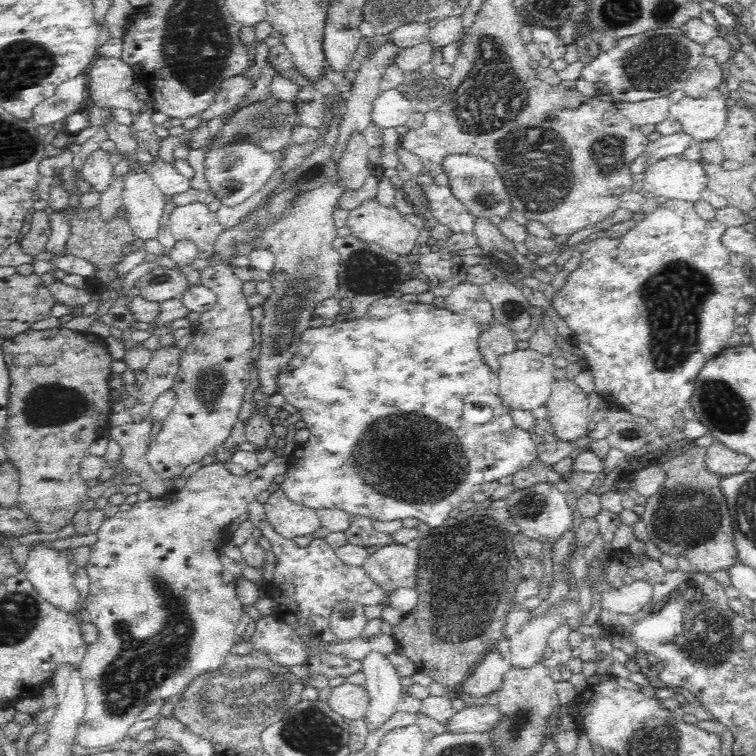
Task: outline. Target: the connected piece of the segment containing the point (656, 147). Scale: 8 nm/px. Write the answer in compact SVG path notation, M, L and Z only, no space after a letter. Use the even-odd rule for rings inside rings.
M684 132L662 135L654 141L649 141L646 150L633 162L630 168L633 174L644 172L649 166L652 166L659 160L667 159L669 156L680 155L692 144L697 142L695 138Z

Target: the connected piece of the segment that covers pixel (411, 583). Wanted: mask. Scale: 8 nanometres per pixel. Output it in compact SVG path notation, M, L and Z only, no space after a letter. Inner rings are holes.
M394 543L378 547L376 552L366 557L362 567L370 579L374 580L388 594L399 587L416 588L416 560L418 560L418 550L410 550L406 546Z

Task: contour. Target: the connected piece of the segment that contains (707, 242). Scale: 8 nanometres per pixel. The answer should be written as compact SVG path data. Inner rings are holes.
M676 199L662 200L655 211L645 215L634 228L621 237L600 237L579 243L576 246L577 252L582 256L579 267L567 276L565 285L553 294L554 310L557 310L562 320L570 326L570 330L577 334L577 347L584 354L587 370L590 370L594 376L595 392L611 408L626 410L635 416L644 416L656 426L654 433L656 438L662 437L668 440L669 434L674 430L674 416L689 404L701 370L710 359L726 348L728 339L737 330L734 328L736 306L746 304L742 294L742 286L747 280L746 274L742 268L730 264L730 252L720 240L726 228L727 226L716 218L702 219L694 211L694 203Z

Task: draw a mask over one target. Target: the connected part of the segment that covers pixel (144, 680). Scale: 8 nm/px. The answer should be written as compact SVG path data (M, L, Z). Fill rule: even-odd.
M281 455L270 460L265 465L247 474L247 476L234 476L226 470L222 463L208 464L202 466L194 474L190 474L186 486L170 492L162 498L137 501L128 512L116 512L114 516L104 520L100 524L97 533L96 543L92 545L86 570L90 577L90 596L88 596L85 608L90 613L90 623L98 629L98 638L87 646L84 660L81 662L79 671L82 677L82 688L85 692L87 705L82 724L76 734L76 743L85 748L98 748L116 744L128 737L128 730L139 720L140 713L153 700L164 700L172 698L176 694L182 694L184 688L188 686L197 676L205 672L212 672L224 664L225 658L230 655L230 648L239 639L236 633L236 626L242 618L242 608L237 592L237 577L228 572L222 561L219 559L219 552L226 543L225 530L230 522L239 518L247 512L249 502L254 501L263 491L266 491L276 478L286 475L289 466L289 456Z

